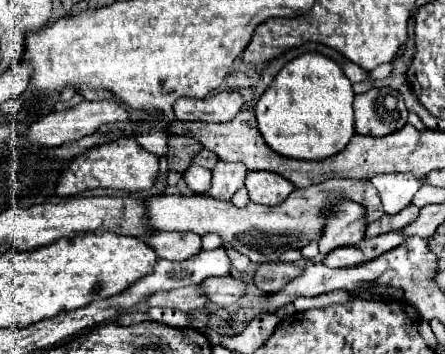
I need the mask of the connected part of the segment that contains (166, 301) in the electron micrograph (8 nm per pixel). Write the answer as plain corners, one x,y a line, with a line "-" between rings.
182,287
174,291
156,291
154,295
148,295
144,303
148,307
172,307
188,313
204,307
208,301
206,297
202,297
202,291
198,287

